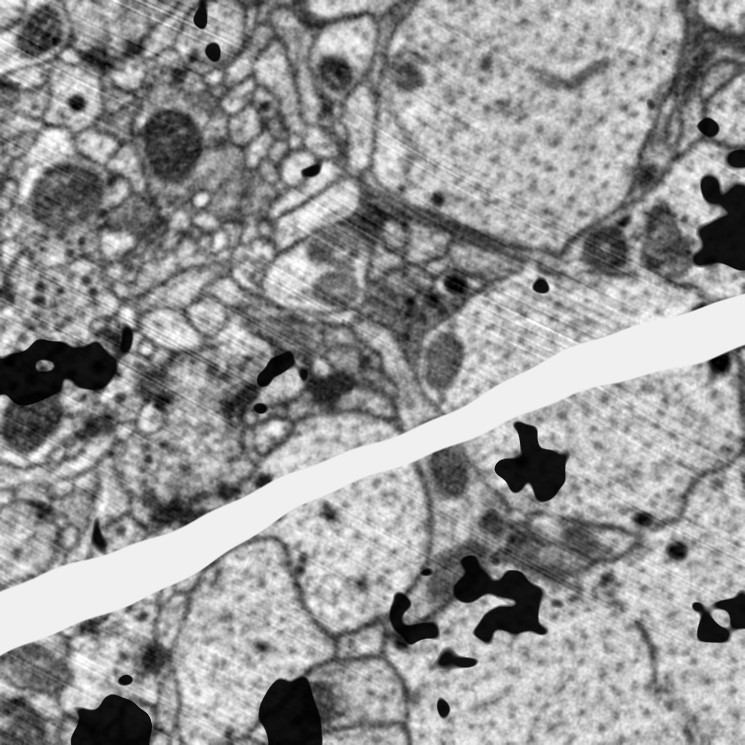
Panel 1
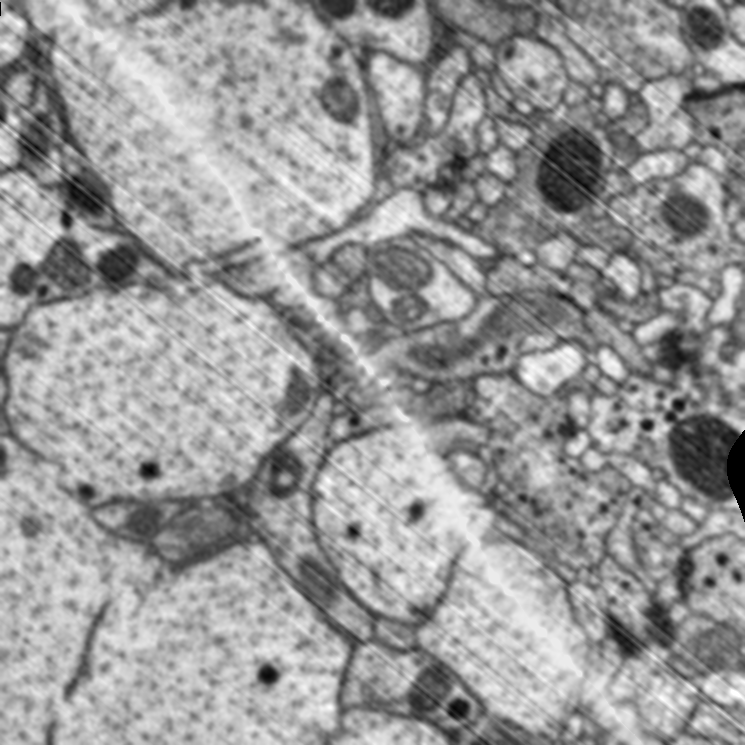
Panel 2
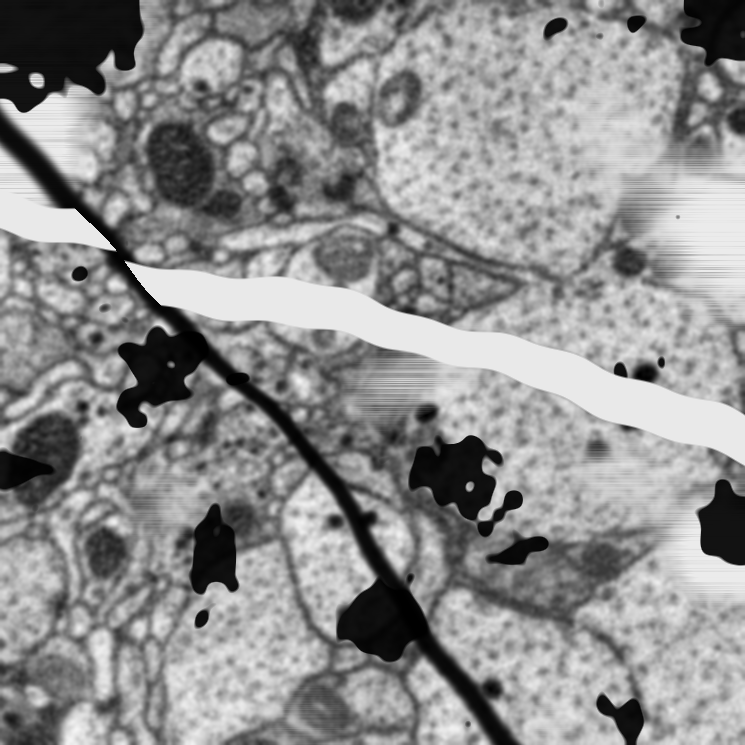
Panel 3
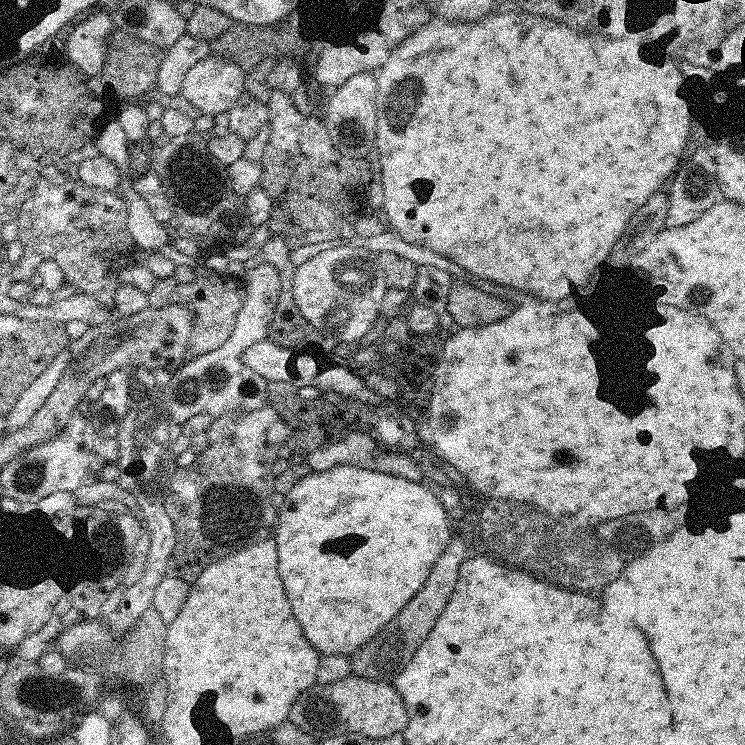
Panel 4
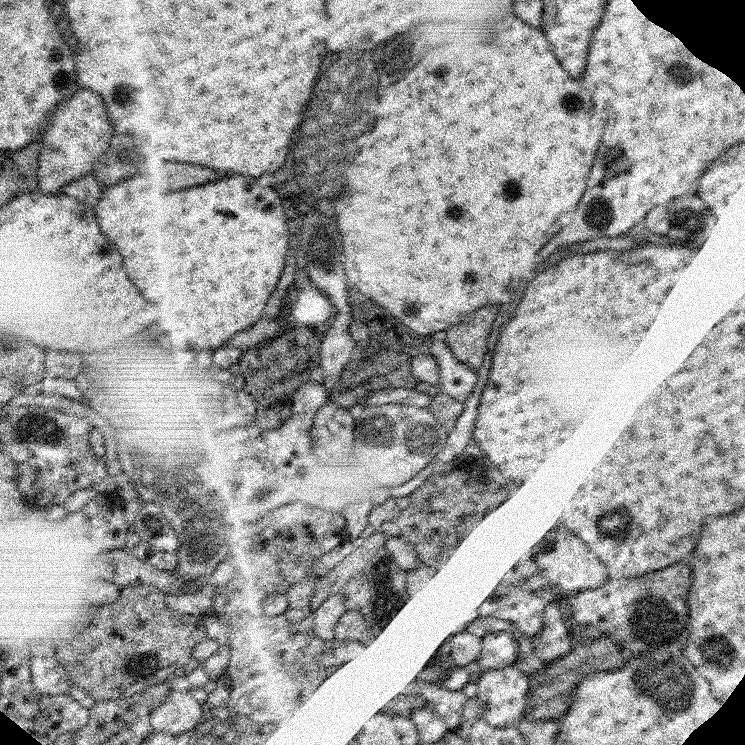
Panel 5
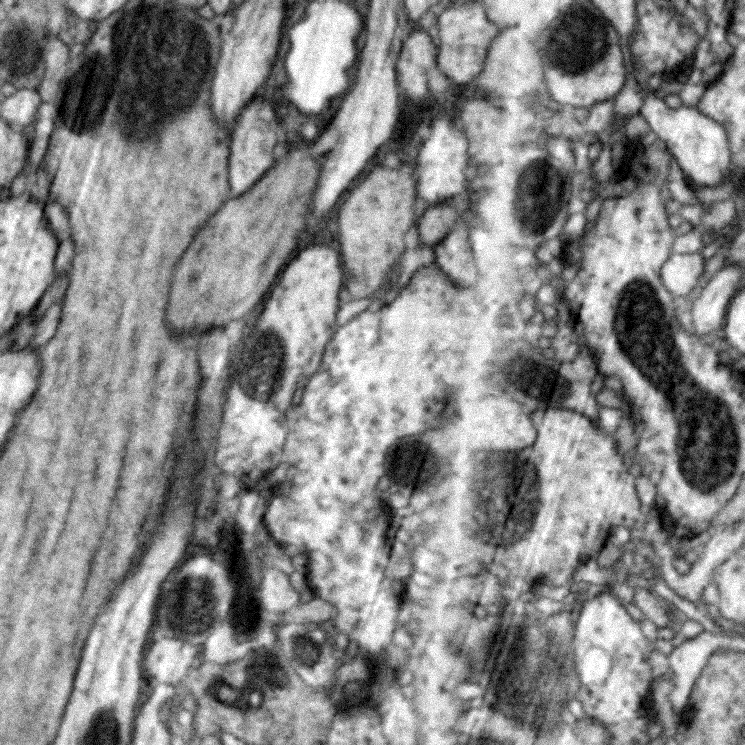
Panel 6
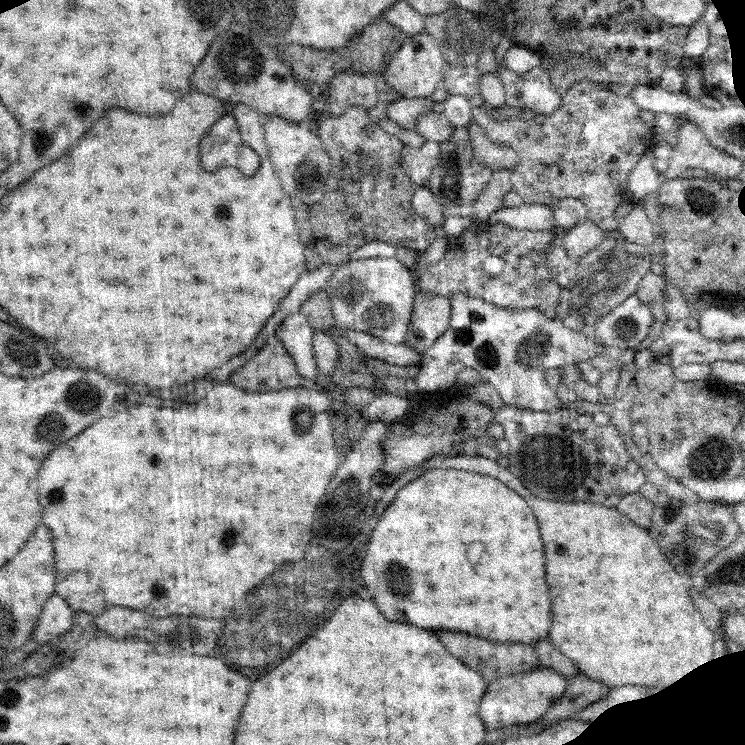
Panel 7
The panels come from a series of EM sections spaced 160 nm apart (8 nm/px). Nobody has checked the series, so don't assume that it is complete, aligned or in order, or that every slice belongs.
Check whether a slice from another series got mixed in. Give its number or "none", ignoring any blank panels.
6

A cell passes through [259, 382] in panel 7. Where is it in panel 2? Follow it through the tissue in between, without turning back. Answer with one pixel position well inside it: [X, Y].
[258, 279]

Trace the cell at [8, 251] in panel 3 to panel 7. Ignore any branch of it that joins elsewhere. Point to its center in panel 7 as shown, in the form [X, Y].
[692, 150]

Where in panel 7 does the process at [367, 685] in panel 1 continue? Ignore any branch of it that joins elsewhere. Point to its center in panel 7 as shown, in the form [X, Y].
[520, 700]

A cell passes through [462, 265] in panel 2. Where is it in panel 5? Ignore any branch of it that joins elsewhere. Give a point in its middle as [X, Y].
[253, 471]

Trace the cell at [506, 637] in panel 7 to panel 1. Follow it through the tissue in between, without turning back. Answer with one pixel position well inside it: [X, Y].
[355, 517]

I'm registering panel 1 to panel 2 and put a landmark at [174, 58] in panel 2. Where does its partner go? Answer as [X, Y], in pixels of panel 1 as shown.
[570, 38]

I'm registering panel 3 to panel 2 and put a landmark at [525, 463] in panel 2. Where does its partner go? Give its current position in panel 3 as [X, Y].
[235, 459]

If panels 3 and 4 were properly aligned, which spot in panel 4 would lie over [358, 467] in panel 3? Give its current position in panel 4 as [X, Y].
[379, 437]

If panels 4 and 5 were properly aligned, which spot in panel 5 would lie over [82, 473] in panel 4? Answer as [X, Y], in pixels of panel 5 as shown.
[97, 514]

